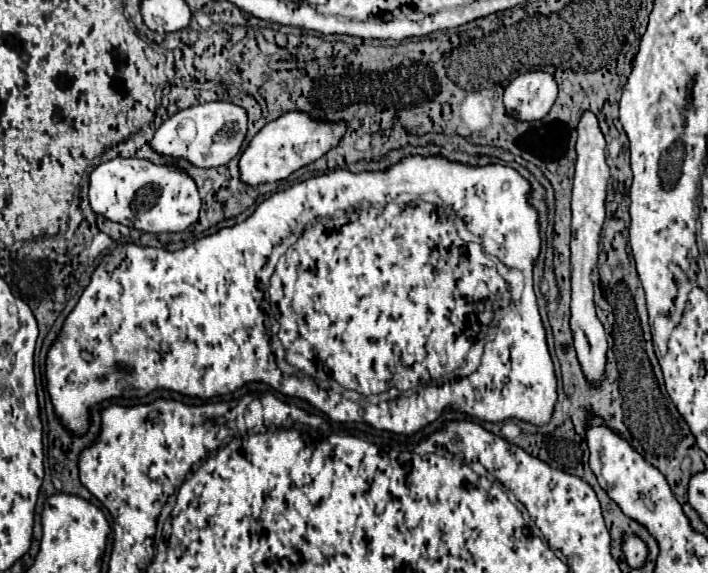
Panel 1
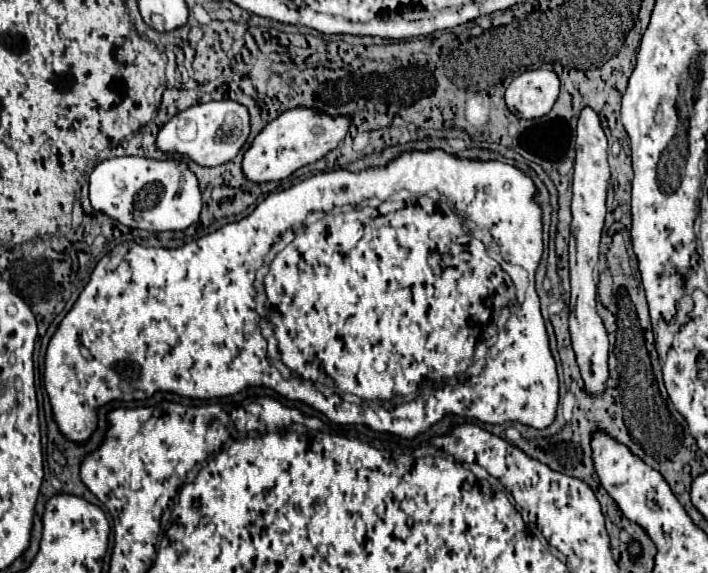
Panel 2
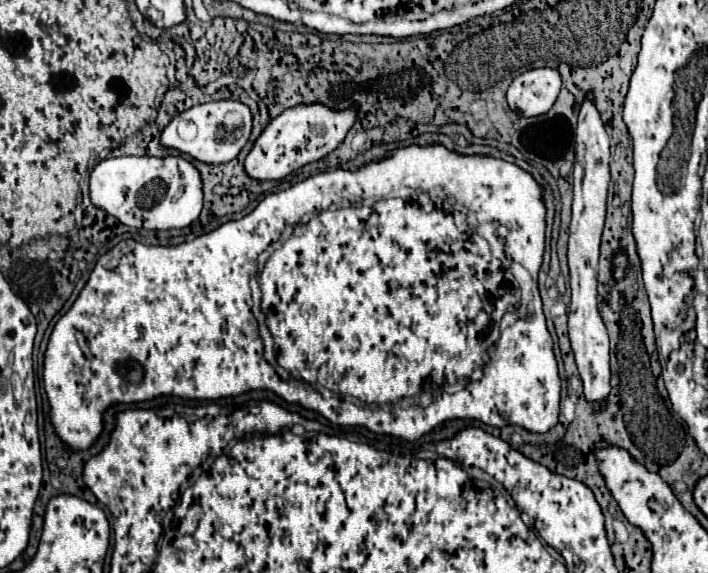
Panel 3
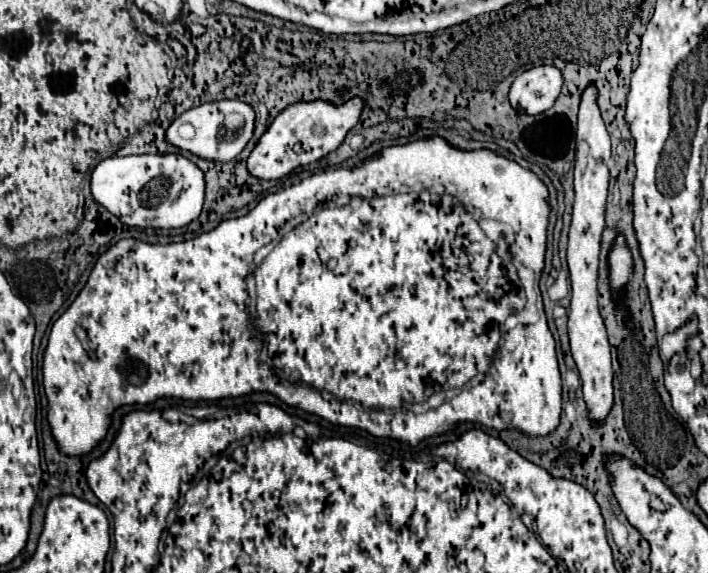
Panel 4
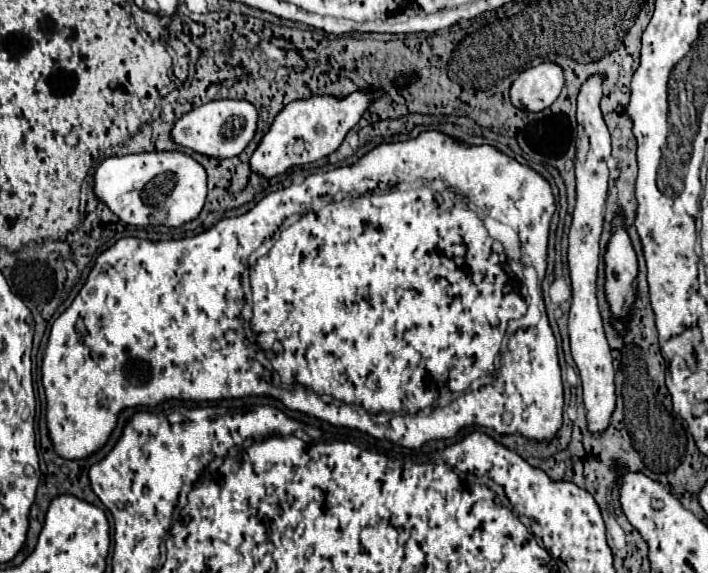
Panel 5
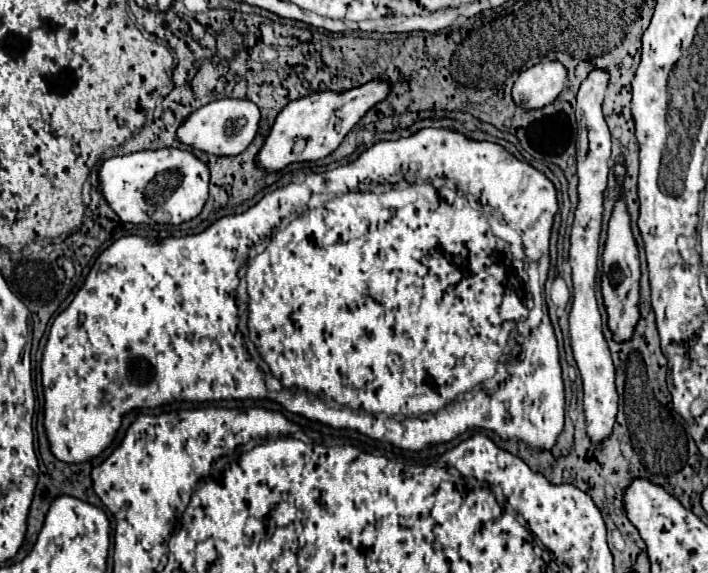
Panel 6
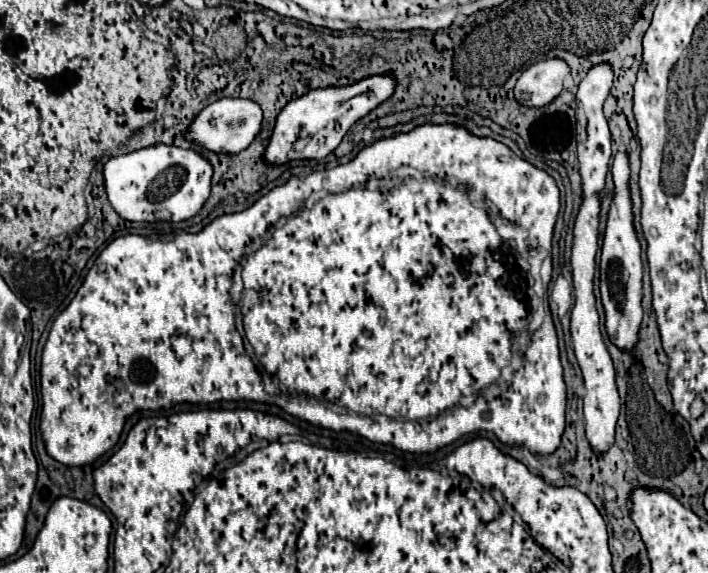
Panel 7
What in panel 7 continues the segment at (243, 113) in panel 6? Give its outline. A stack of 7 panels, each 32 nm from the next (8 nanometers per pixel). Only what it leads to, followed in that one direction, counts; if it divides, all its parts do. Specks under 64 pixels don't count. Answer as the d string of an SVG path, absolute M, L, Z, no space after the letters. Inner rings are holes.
M222 98L200 110L184 132L184 138L216 154L238 154L250 146L250 142L260 132L262 110L252 100L242 98Z

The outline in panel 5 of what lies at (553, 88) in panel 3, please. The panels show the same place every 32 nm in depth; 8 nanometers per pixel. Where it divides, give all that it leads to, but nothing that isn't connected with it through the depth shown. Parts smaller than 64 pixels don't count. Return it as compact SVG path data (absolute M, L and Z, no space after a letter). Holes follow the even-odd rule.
M540 64L524 70L510 88L510 100L526 112L542 112L554 104L564 86L562 68L556 64Z

